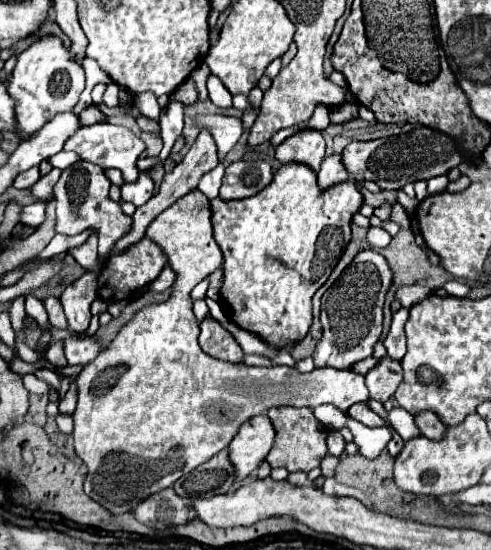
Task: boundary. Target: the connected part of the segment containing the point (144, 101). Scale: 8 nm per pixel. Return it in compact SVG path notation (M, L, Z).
M142 93L142 95L136 95L136 97L134 97L134 105L138 107L138 111L140 111L144 117L154 119L154 121L160 119L160 117L158 117L158 115L160 115L160 105L158 105L154 93Z

